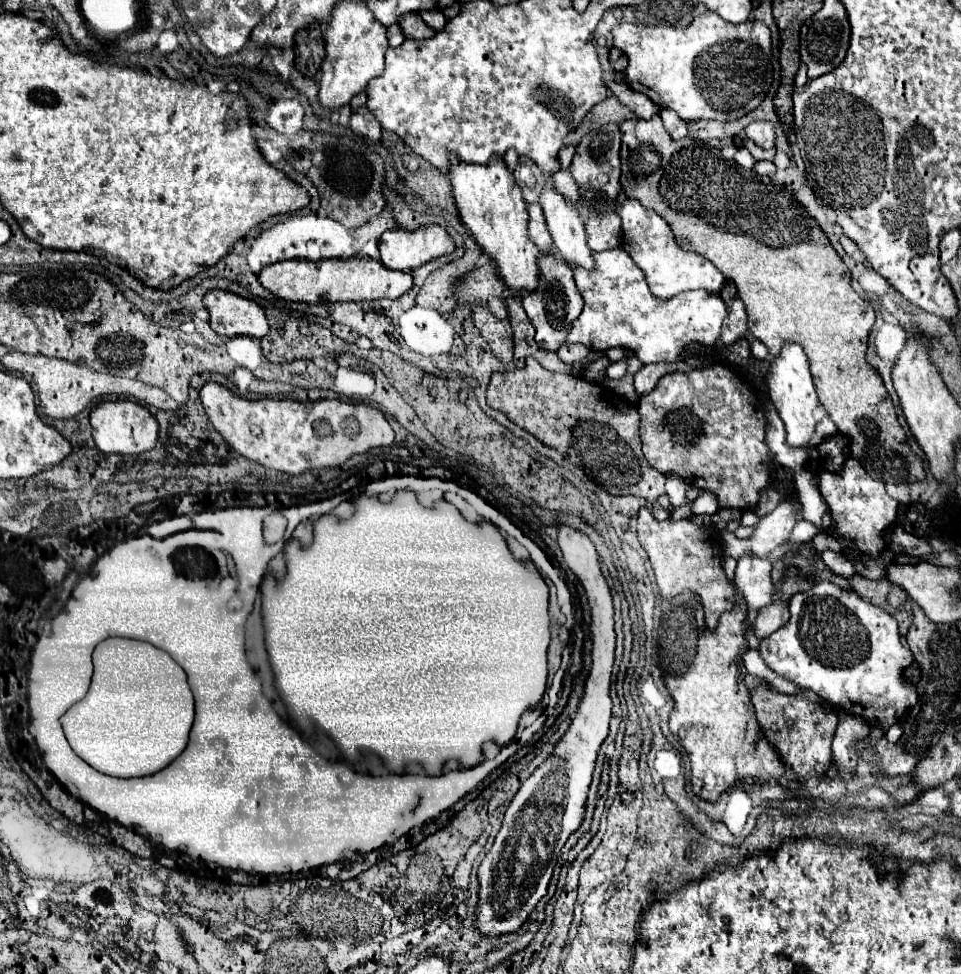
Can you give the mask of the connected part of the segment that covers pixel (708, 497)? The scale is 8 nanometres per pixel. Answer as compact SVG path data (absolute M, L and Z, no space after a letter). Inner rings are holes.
M702 491L697 499L692 503L692 511L696 514L713 515L717 512L717 499L713 493Z

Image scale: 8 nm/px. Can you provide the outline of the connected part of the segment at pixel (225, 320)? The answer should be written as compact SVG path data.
M212 289L204 295L204 307L210 313L212 329L222 337L248 335L262 339L268 333L264 309L252 299L224 289Z

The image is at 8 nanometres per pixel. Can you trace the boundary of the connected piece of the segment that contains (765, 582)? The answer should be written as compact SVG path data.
M744 555L738 559L736 567L736 587L744 593L750 613L772 603L772 565L768 559L758 559L756 555Z

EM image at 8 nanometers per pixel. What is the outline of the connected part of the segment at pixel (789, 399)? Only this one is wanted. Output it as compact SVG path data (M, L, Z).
M784 343L780 355L772 359L770 371L772 371L772 377L768 379L768 393L770 393L774 407L778 409L778 415L782 417L782 421L786 425L788 445L808 447L812 433L814 433L814 427L816 427L812 411L818 403L818 397L816 397L816 389L814 389L808 357L806 357L804 349L796 343Z

